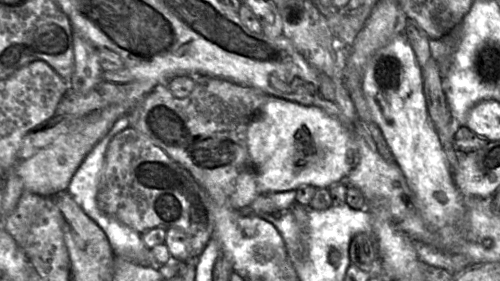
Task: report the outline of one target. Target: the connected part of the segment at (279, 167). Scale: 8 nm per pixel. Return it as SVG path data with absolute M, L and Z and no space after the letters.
M271 96L253 117L247 128L247 146L250 158L256 171L256 183L259 194L269 194L282 191L297 190L302 185L312 185L315 188L329 188L332 184L344 182L359 161L359 149L353 132L339 122L336 118L328 115L321 108L316 106L305 106L286 99Z

